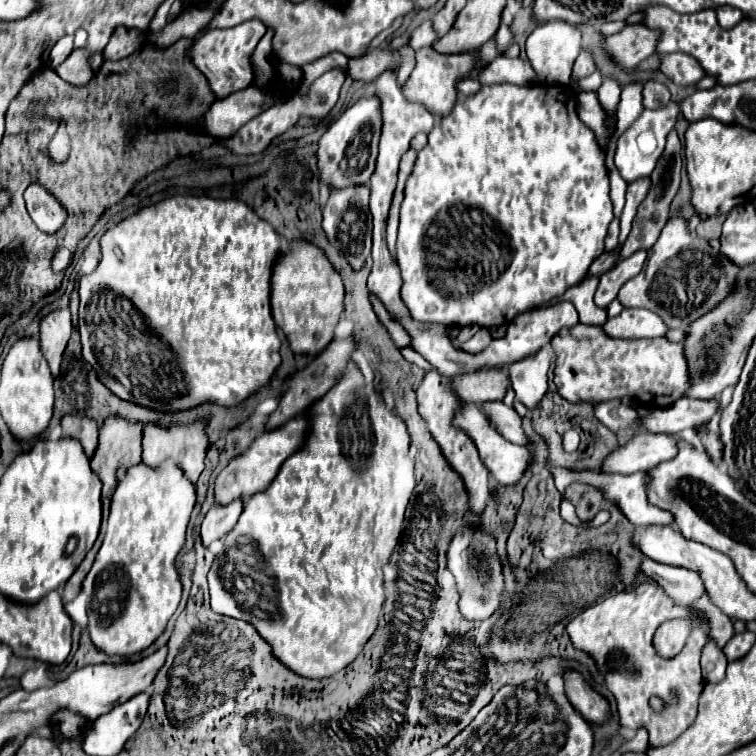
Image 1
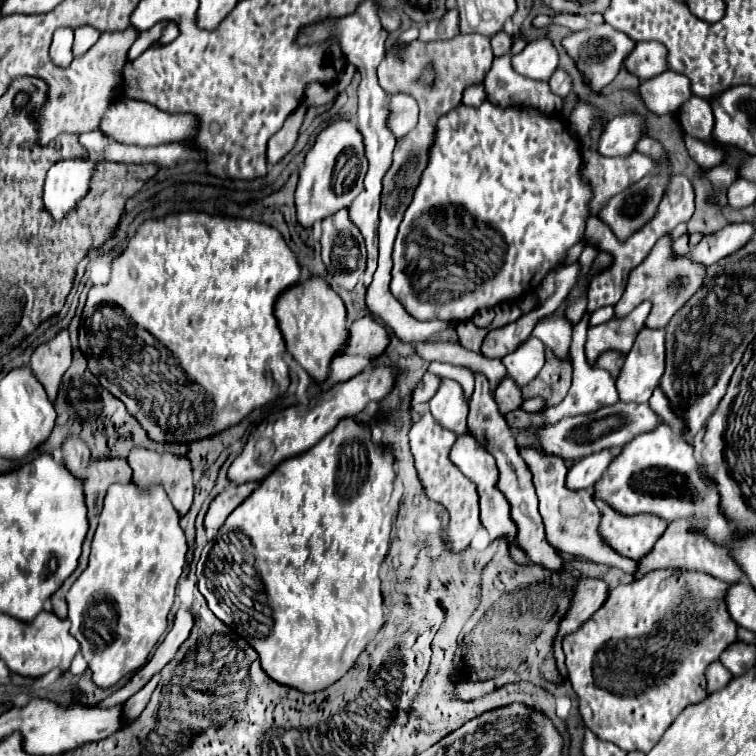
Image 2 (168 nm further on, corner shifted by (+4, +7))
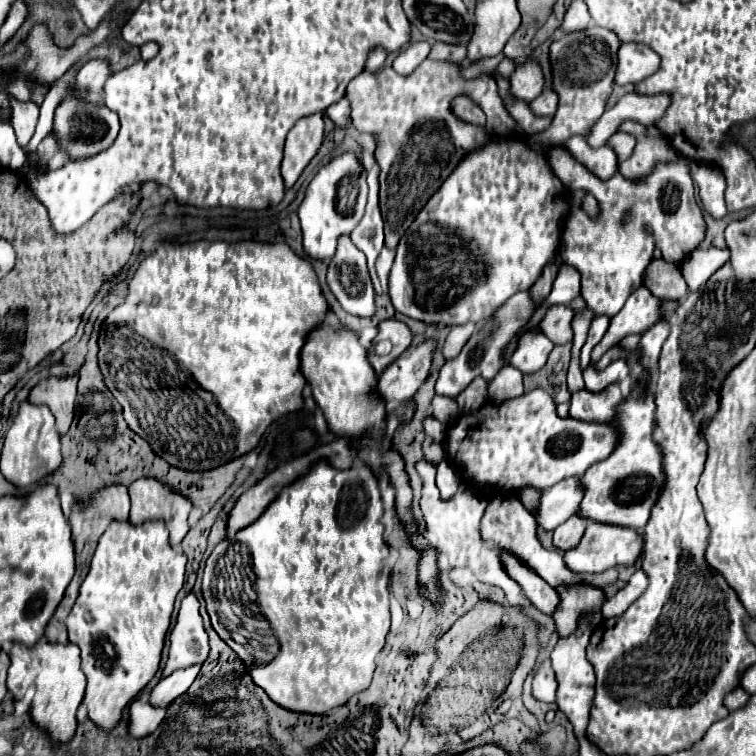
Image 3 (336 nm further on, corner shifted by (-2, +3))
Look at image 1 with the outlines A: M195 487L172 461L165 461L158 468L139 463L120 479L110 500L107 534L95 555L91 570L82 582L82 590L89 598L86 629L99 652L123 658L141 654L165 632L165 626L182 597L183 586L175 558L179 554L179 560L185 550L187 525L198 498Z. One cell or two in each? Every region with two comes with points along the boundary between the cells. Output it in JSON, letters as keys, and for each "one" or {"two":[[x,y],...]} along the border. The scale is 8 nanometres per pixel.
{"A":"one"}

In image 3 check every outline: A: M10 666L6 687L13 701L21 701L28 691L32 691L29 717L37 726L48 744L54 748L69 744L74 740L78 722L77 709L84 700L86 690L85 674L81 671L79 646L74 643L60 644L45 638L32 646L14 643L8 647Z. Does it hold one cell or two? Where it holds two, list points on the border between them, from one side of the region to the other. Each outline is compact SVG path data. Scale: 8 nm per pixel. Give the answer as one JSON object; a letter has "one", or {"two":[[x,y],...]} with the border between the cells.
{"A":"one"}

